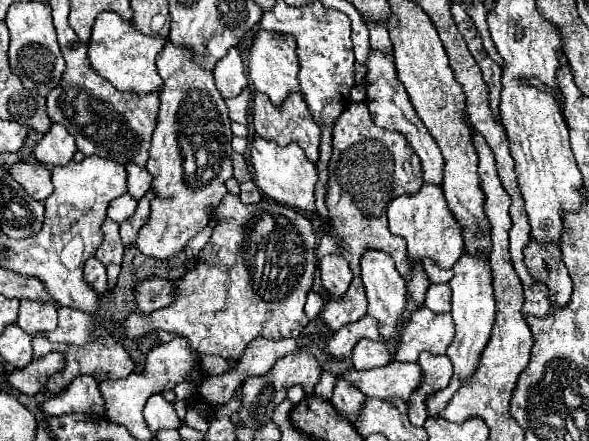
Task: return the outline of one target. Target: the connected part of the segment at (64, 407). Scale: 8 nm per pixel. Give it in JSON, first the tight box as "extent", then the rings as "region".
{"extent":[42,376,106,416],"region":[[[78,376],[74,382],[58,396],[46,400],[42,404],[42,410],[48,416],[62,416],[72,412],[84,412],[94,416],[106,416],[104,400],[98,390],[98,382],[88,376]]]}

